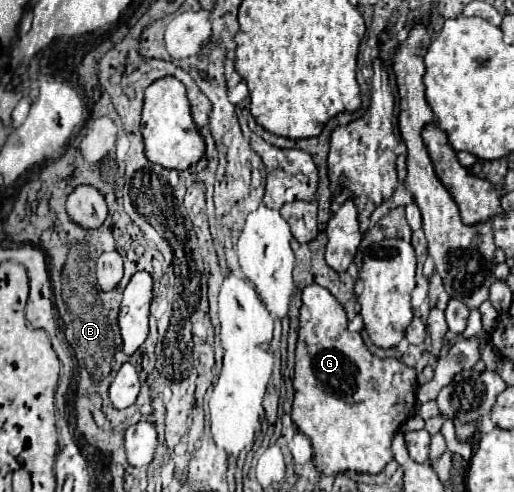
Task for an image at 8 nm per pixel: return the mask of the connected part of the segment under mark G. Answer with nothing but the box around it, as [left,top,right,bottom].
[293,284,417,474]

